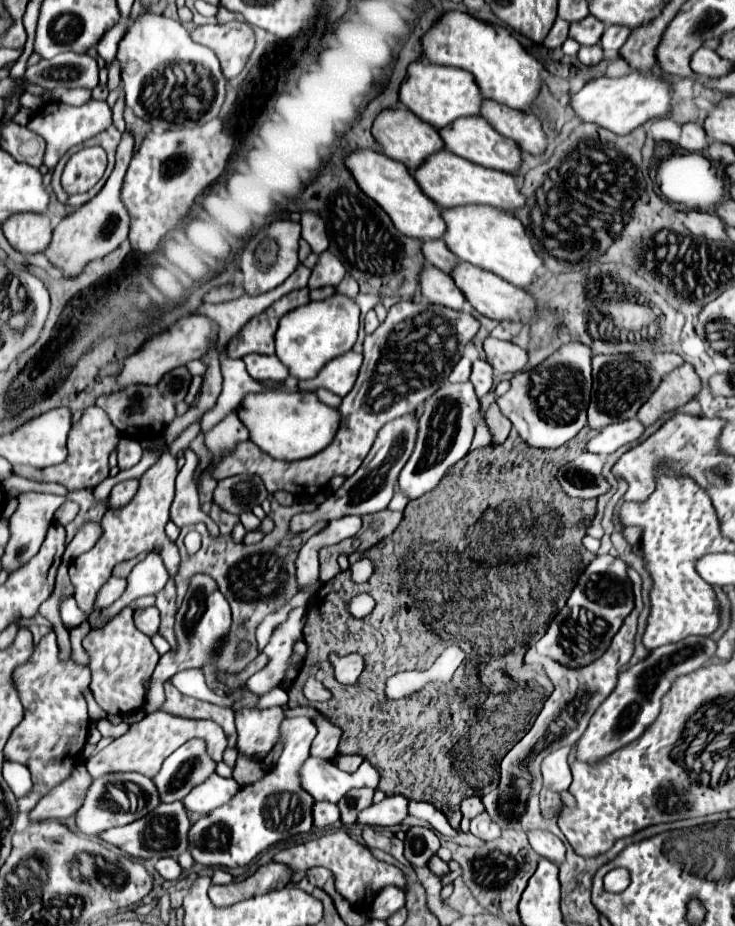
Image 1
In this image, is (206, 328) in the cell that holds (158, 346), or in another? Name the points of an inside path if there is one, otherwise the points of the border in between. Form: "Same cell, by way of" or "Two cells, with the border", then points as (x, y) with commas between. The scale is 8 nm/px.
Same cell, by way of (183, 344)

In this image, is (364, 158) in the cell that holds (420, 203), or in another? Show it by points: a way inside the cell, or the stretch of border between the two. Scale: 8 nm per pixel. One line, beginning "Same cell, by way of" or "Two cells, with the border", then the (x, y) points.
Same cell, by way of (405, 207)

